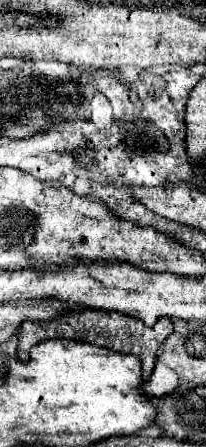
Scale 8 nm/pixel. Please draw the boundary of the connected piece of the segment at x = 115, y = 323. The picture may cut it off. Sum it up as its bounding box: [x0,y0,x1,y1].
[18,306,173,380]

